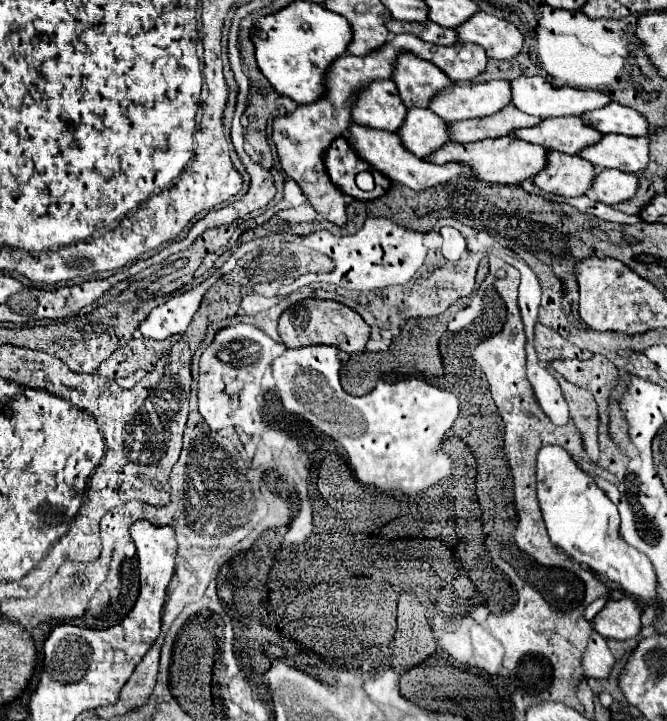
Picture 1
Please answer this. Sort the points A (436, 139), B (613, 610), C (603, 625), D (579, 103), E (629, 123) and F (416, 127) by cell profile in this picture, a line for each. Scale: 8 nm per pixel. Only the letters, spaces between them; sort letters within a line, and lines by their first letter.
A F
B C
D
E

